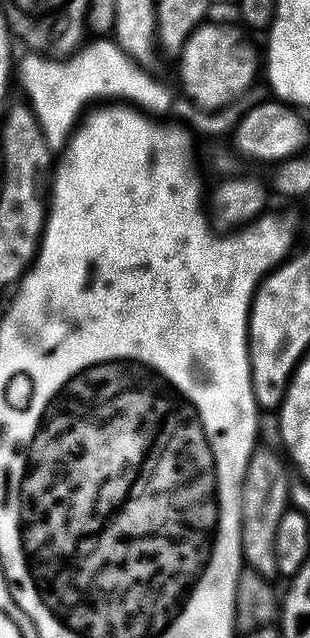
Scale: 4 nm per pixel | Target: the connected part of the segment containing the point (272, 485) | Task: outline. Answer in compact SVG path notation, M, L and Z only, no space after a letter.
M259 447L250 456L242 483L242 559L261 576L279 575L276 566L276 530L280 518L288 511L291 481L286 480L286 468L274 452Z

